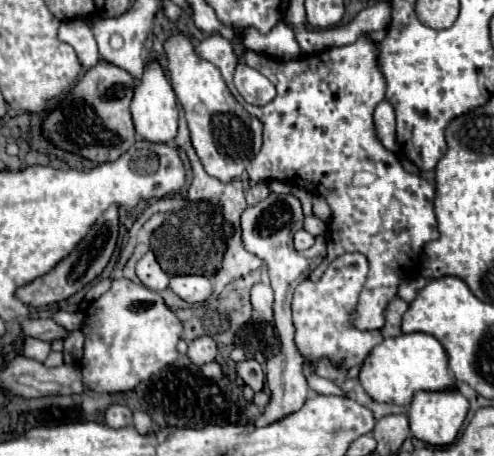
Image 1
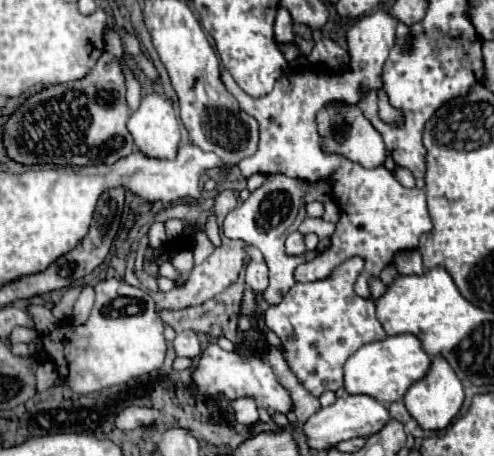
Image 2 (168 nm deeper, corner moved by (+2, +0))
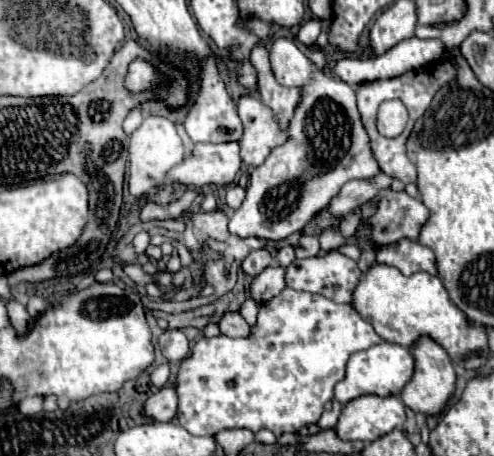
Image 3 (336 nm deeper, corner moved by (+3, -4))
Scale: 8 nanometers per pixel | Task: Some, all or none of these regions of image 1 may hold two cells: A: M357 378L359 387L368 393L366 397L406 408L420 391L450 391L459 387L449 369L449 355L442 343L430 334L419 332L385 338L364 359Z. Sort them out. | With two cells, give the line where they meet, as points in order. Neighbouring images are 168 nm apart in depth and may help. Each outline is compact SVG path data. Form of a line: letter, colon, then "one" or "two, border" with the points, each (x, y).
A: one

